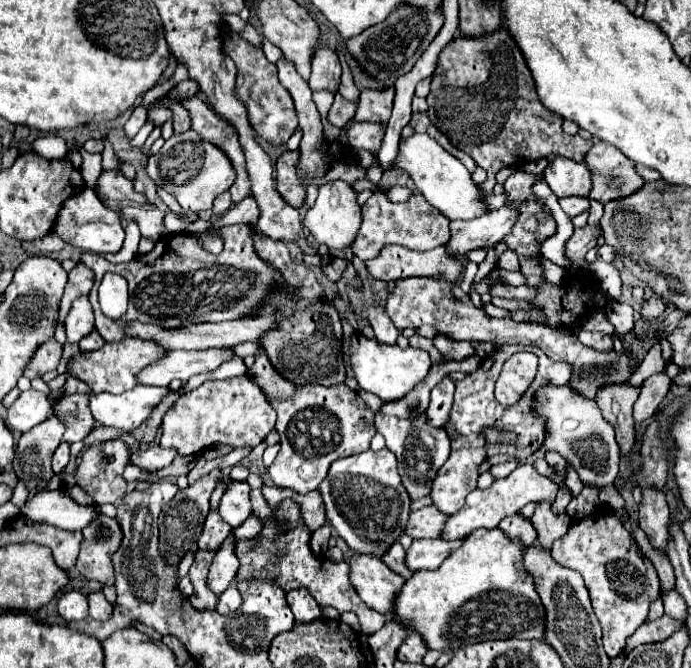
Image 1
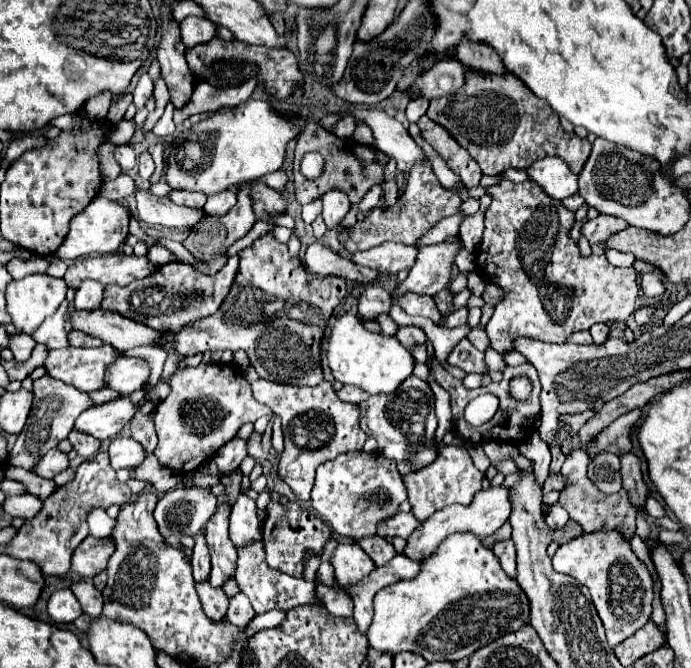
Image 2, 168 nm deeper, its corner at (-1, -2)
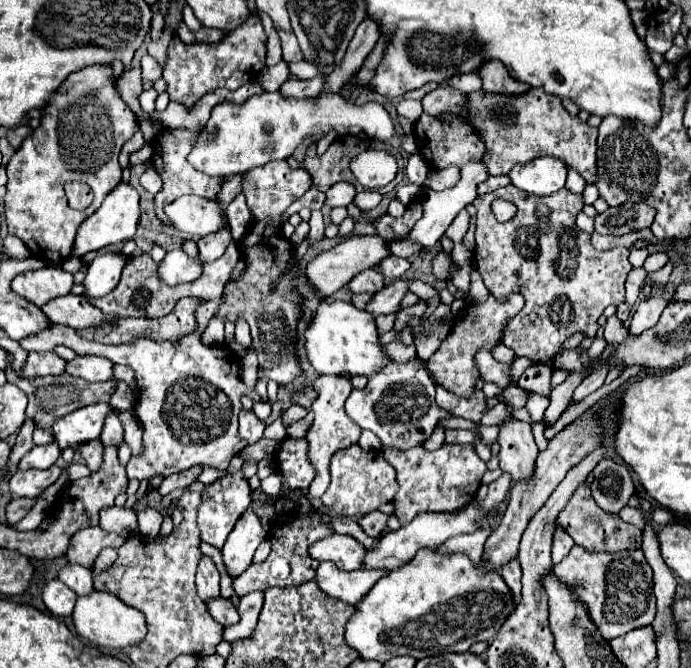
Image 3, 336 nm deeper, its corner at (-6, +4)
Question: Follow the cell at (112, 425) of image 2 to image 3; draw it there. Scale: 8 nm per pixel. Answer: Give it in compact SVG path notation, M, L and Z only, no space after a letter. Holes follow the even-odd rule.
M95 403L57 419L57 423L53 423L51 427L57 447L61 447L61 451L67 447L75 449L81 443L97 439L103 427L103 419L109 411L111 411L111 405Z

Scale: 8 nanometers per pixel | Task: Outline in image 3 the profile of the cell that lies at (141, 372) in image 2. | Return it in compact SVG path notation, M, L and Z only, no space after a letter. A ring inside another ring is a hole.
M77 355L73 361L69 361L69 367L65 373L73 377L81 377L85 381L105 381L113 377L113 363L105 357L93 357L93 355Z

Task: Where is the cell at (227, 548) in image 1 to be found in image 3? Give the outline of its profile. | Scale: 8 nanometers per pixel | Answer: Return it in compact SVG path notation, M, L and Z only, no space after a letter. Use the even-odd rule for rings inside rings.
M227 471L221 479L207 485L201 493L201 503L197 507L197 525L201 529L201 539L205 543L211 543L217 549L221 549L227 535L235 527L237 519L243 515L243 511L249 505L251 505L251 487L249 487L249 481L243 475L243 471L237 471L237 473Z

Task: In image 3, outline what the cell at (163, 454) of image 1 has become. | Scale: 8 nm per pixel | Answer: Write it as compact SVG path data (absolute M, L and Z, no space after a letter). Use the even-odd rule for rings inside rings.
M109 411L109 415L105 417L105 427L103 427L99 439L103 445L115 445L115 447L119 447L123 443L123 425L117 419L115 411Z

